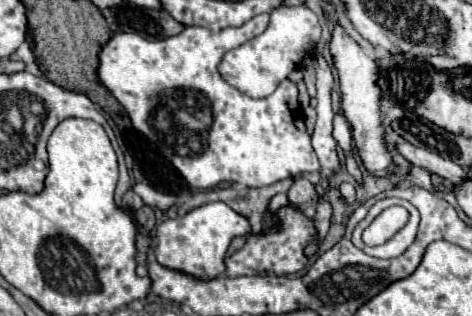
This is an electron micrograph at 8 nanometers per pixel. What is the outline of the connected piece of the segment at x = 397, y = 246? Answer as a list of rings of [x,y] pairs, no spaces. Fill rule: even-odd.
[[[390,197],[388,205],[394,205],[394,203],[400,203],[402,207],[406,207],[410,217],[408,217],[408,223],[394,237],[390,237],[390,247],[386,247],[386,251],[376,251],[374,253],[376,257],[398,257],[410,247],[410,241],[414,241],[414,237],[416,237],[416,229],[418,229],[418,221],[420,221],[420,215],[418,215],[416,207],[412,203],[408,203],[408,201]]]

